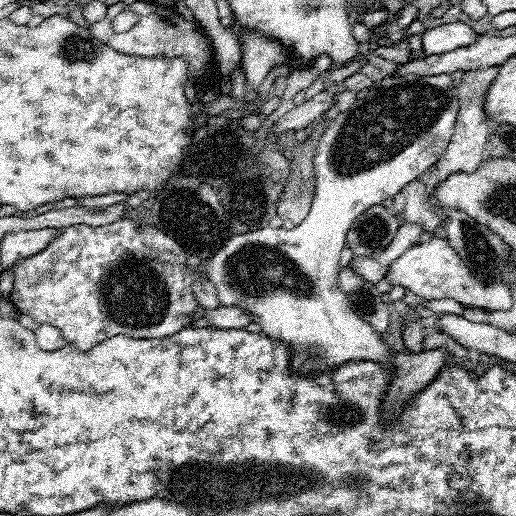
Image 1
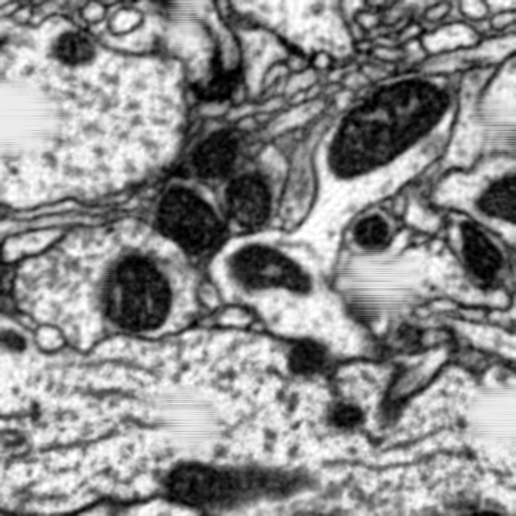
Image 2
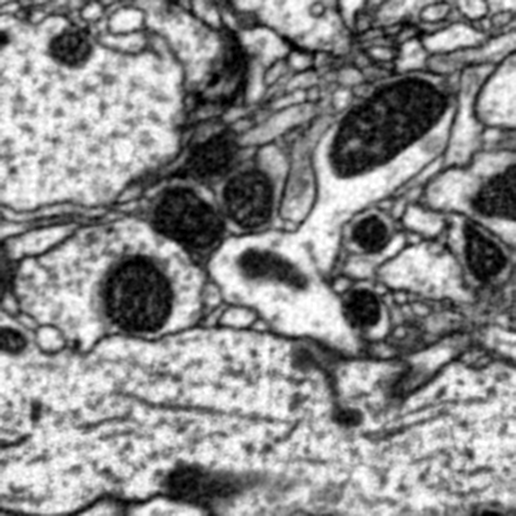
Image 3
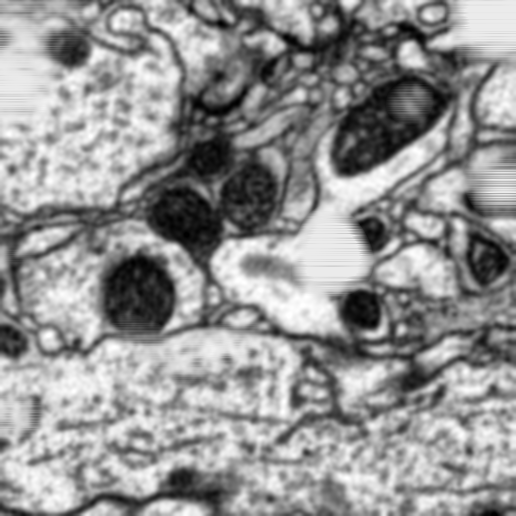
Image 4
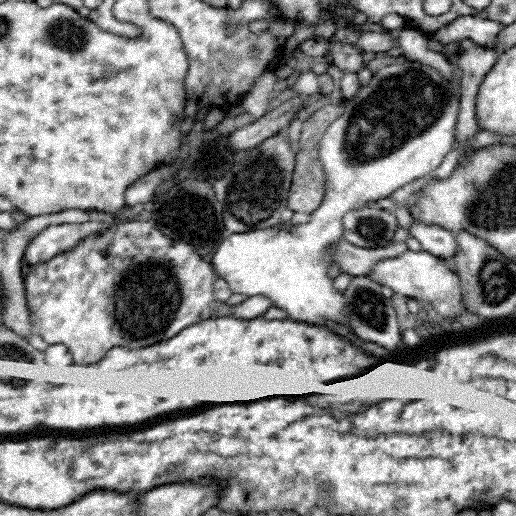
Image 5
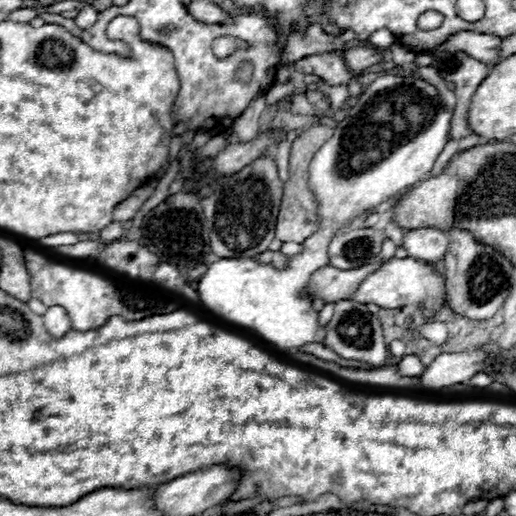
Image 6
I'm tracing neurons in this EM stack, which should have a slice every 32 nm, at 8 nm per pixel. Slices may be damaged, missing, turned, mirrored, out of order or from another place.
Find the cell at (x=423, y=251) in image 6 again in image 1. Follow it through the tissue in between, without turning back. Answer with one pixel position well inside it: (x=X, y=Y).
(x=418, y=209)

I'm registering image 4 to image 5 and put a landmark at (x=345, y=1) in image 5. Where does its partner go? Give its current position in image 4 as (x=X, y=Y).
(x=338, y=14)

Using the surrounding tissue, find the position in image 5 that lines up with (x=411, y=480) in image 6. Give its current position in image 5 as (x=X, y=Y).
(x=400, y=490)

